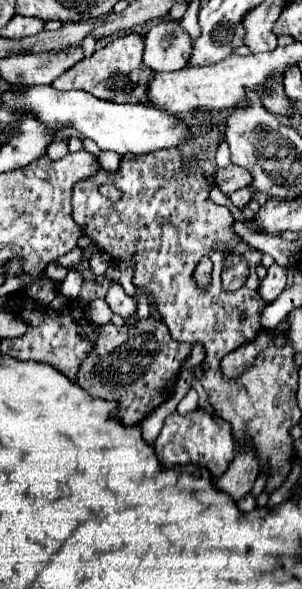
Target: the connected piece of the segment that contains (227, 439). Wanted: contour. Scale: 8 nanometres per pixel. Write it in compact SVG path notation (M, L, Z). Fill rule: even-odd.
M195 409L189 415L179 415L173 413L165 419L165 425L159 433L159 437L153 443L157 457L161 459L161 463L165 467L171 465L185 465L185 463L193 463L193 465L201 465L207 467L213 475L213 479L217 479L229 465L229 461L233 459L233 451L235 451L235 439L233 439L233 431L231 425L221 419L215 413L207 413L203 409Z

